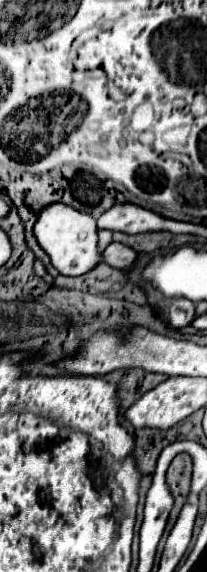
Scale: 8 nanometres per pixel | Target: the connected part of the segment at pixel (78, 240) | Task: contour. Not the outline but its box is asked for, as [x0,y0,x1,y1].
[34,202,102,276]

